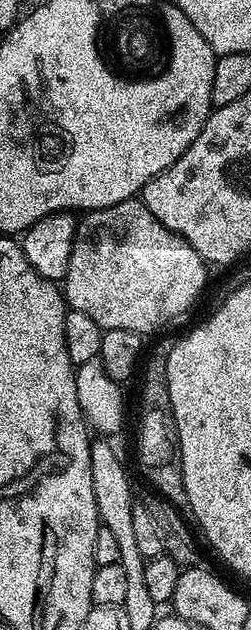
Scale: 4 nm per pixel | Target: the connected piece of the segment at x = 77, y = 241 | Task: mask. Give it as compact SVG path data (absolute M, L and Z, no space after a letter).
M134 197L82 215L75 228L69 272L62 280L61 289L68 307L85 312L85 316L89 316L89 320L96 322L102 330L125 328L147 336L150 330L185 313L198 300L199 293L207 286L207 270L208 263L202 256L184 238L158 222L143 201Z

